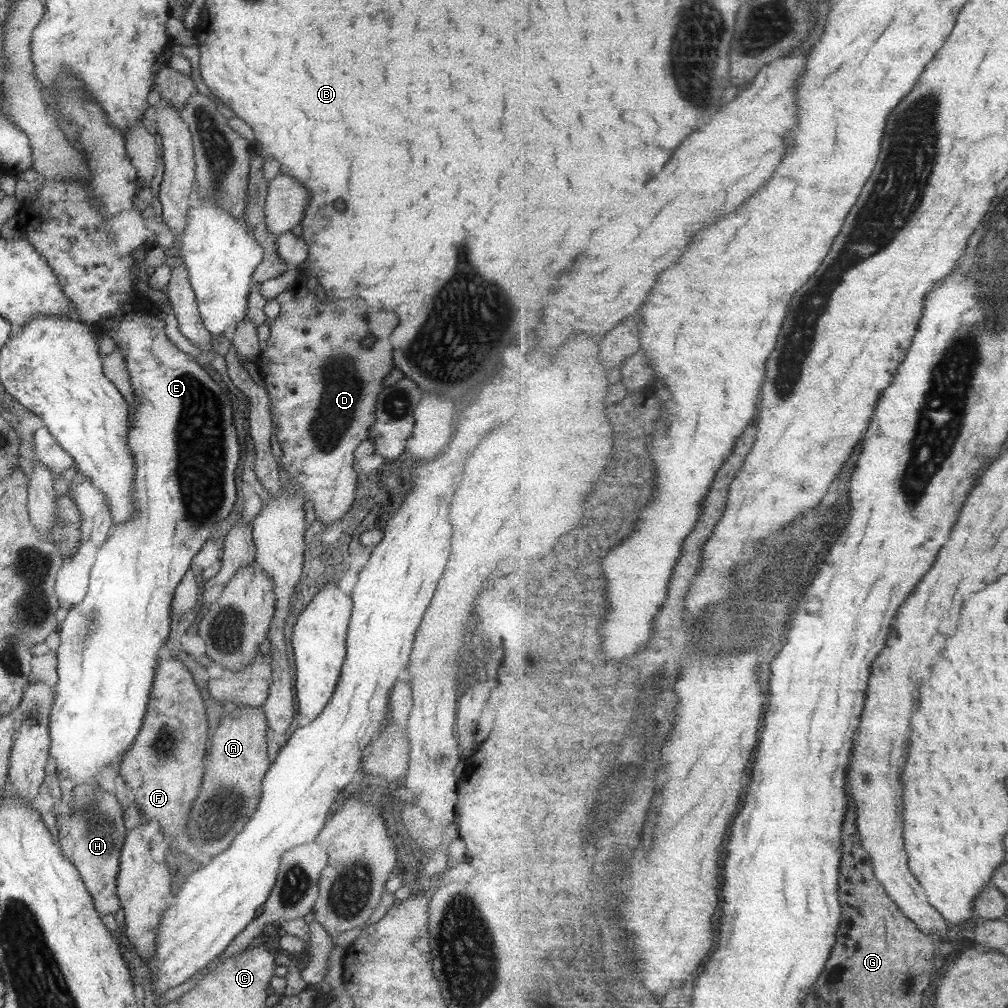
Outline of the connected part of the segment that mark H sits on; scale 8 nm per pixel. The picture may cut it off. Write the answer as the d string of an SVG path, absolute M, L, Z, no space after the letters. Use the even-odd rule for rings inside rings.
M103 790L94 795L94 802L86 808L70 808L55 815L58 846L62 855L77 869L84 887L91 895L94 909L102 917L115 914L120 908L116 895L116 876L120 850L127 831L123 825L123 813L115 796Z

